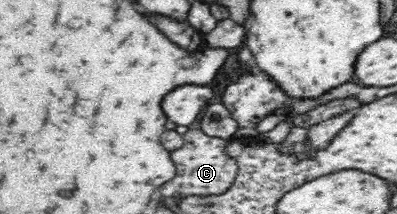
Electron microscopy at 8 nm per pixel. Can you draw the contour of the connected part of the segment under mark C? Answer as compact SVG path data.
M188 129L182 134L182 138L184 146L171 152L175 166L174 178L164 186L160 186L160 194L184 198L188 194L206 196L206 194L222 194L224 190L228 190L228 186L232 186L236 178L236 160L224 154L226 139L208 136L200 129Z

